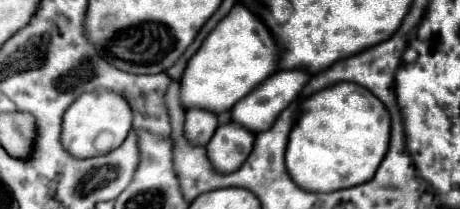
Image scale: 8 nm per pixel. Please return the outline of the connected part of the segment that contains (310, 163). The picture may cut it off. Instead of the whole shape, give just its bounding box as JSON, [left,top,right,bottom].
[285,83,389,193]

